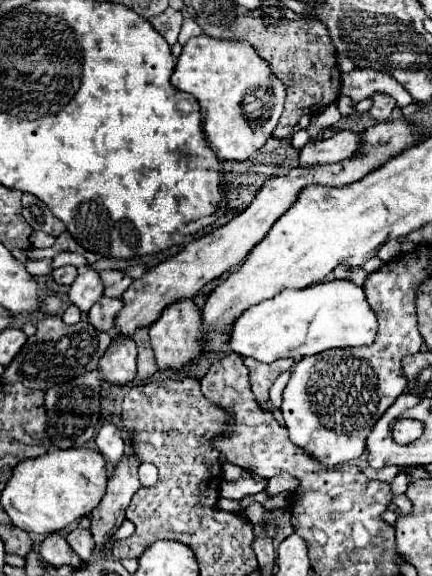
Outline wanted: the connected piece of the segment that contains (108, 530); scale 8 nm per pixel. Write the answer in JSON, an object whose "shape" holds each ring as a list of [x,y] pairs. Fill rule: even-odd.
{"shape":[[[131,451],[131,455],[123,455],[121,463],[117,463],[113,475],[109,477],[105,497],[89,515],[91,519],[89,531],[95,539],[97,551],[101,551],[103,555],[107,553],[109,539],[125,519],[125,509],[129,507],[131,497],[141,487],[137,479],[137,467],[139,467],[139,459],[135,451]]]}

